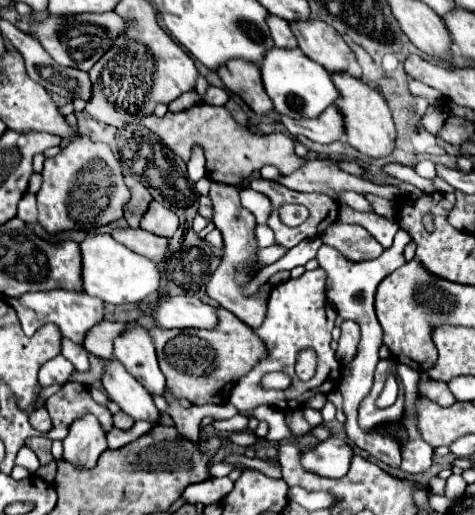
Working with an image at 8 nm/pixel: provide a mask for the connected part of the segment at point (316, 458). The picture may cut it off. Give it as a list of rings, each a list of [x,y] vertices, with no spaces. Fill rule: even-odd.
[[[334,436],[320,442],[314,450],[302,454],[304,468],[326,478],[344,476],[348,472],[350,460],[352,460],[352,448],[344,440]]]

